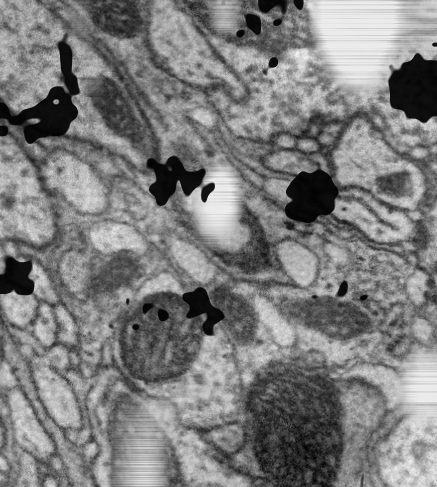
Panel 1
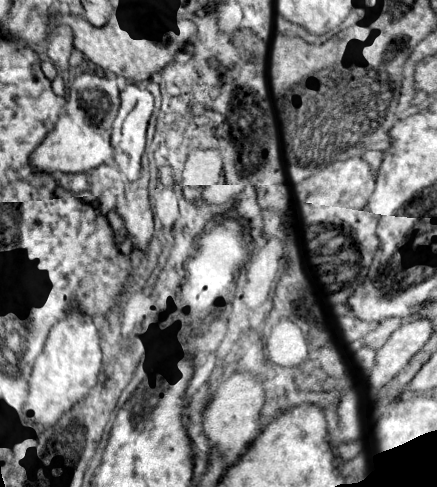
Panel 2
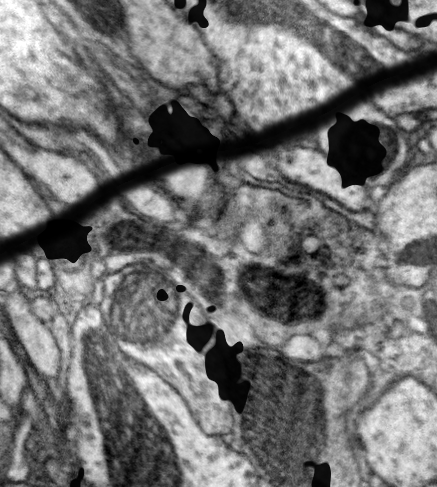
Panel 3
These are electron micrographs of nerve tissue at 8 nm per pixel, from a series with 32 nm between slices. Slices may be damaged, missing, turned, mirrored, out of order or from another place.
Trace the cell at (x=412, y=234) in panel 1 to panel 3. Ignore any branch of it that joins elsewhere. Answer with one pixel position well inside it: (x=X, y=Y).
(x=310, y=167)

